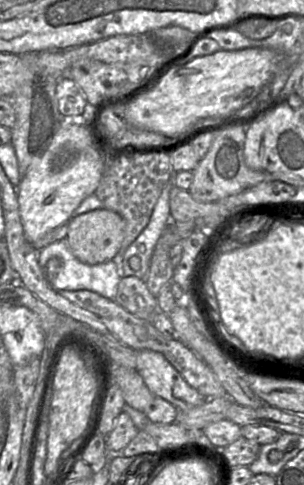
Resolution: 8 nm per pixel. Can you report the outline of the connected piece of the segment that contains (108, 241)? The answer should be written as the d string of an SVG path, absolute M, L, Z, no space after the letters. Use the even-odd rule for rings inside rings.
M96 209L68 222L67 243L82 263L96 265L113 260L125 236L125 220L116 212Z

